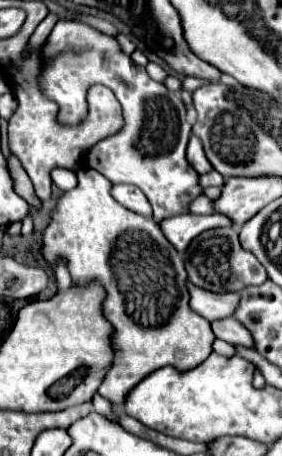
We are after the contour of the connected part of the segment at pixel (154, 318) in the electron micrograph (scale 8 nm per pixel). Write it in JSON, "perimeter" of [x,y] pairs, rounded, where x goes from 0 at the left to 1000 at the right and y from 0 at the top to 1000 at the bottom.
{"perimeter":[[[294,368],[280,377],[280,404],[259,417],[230,421],[174,469],[181,482],[152,509],[145,557],[174,579],[230,566],[266,627],[309,627],[323,614],[344,614],[372,632],[365,693],[401,715],[401,794],[365,842],[351,846],[351,864],[387,882],[436,886],[450,860],[528,816],[592,798],[628,803],[628,811],[670,811],[713,798],[748,776],[748,750],[762,746],[762,737],[741,719],[741,706],[670,675],[649,561],[613,544],[613,535],[599,535],[599,526],[585,526],[585,513],[535,478],[436,456],[422,443],[401,439],[387,417],[394,399],[372,395],[372,386],[358,386],[344,373]]]}

